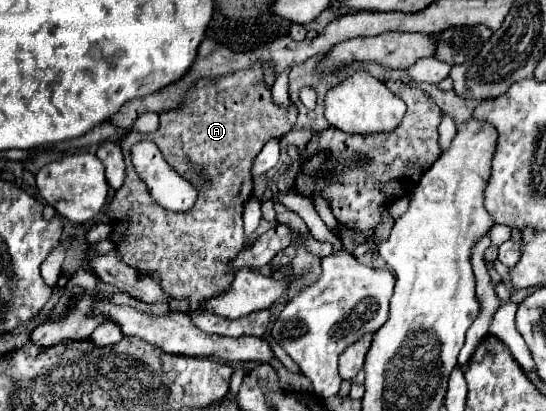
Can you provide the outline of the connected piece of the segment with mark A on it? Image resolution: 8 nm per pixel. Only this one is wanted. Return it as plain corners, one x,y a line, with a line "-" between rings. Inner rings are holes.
255,62
249,70
231,76
199,78
177,108
159,114
157,132
141,134
131,130
121,140
127,170
123,186
115,190
113,202
107,208
107,216
113,222
109,238
127,266
143,274
159,274
163,290
177,300
187,300
195,326
205,332
265,338
271,330
271,310
257,310
231,320
205,312
199,306
223,294
235,278
231,262
243,250
243,206
253,194
253,160
267,140
281,140
295,122
297,106
291,104
285,108
273,102
261,62
-
139,140
153,140
167,164
197,186
197,202
191,210
171,212
161,206
151,206
151,196
142,190
146,184
131,166
129,150

